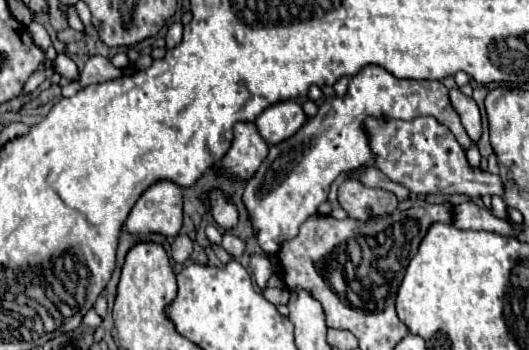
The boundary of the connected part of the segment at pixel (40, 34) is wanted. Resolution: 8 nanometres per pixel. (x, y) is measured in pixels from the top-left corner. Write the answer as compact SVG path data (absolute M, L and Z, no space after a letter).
M30 23L28 25L28 31L30 31L30 35L32 35L32 41L40 47L40 49L48 49L50 45L52 45L52 39L50 39L50 35L48 35L48 31L40 25L40 23Z

